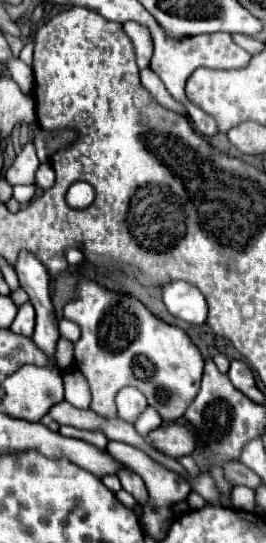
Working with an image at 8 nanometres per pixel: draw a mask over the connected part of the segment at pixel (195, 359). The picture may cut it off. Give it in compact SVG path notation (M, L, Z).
M88 280L78 284L76 300L64 306L64 318L82 330L80 340L74 344L74 364L90 386L92 412L108 420L116 418L116 394L124 386L134 386L164 422L184 416L198 394L204 360L180 328L164 324L138 300L108 292Z

